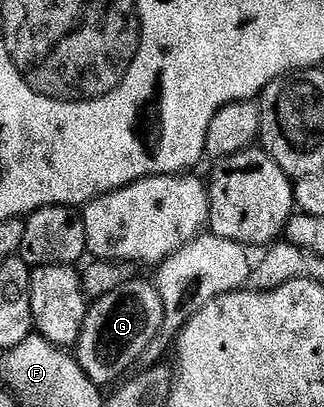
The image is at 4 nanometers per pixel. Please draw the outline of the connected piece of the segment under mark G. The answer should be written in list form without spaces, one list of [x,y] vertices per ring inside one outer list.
[[[142,278],[131,280],[125,285],[118,286],[112,293],[96,299],[87,309],[87,317],[81,326],[79,343],[74,345],[73,355],[78,360],[81,370],[98,386],[111,384],[118,376],[129,371],[133,364],[137,364],[145,348],[153,342],[163,326],[162,300],[158,296],[154,283],[147,284]]]

